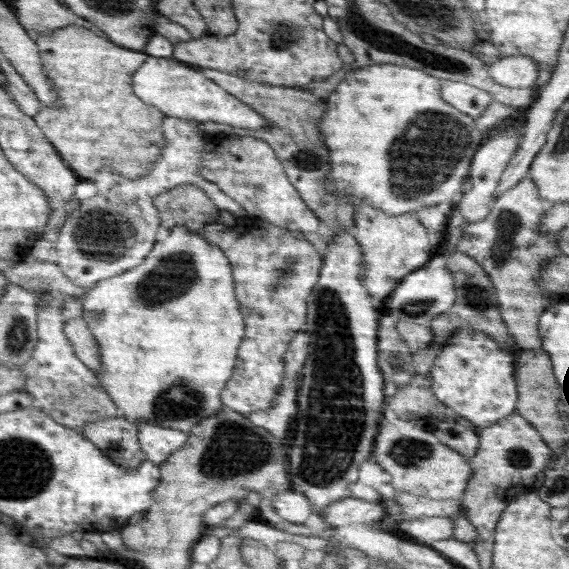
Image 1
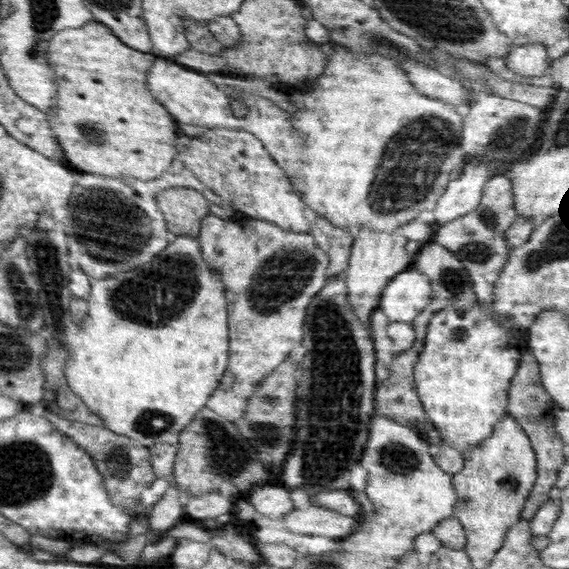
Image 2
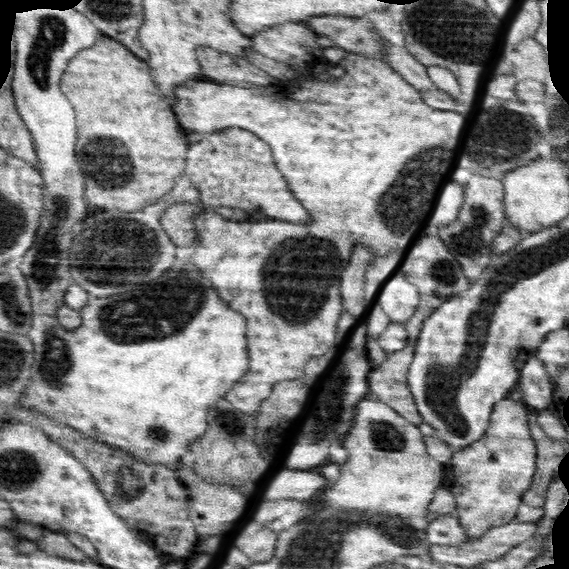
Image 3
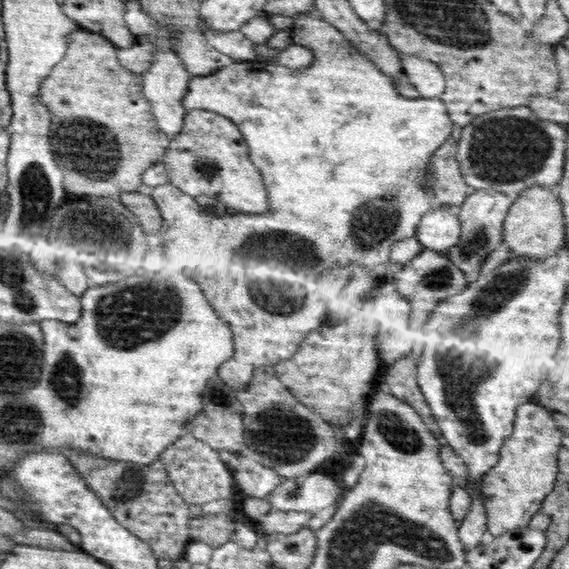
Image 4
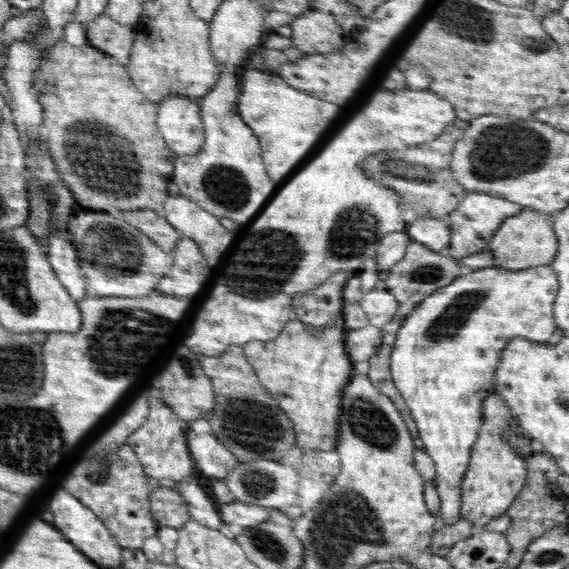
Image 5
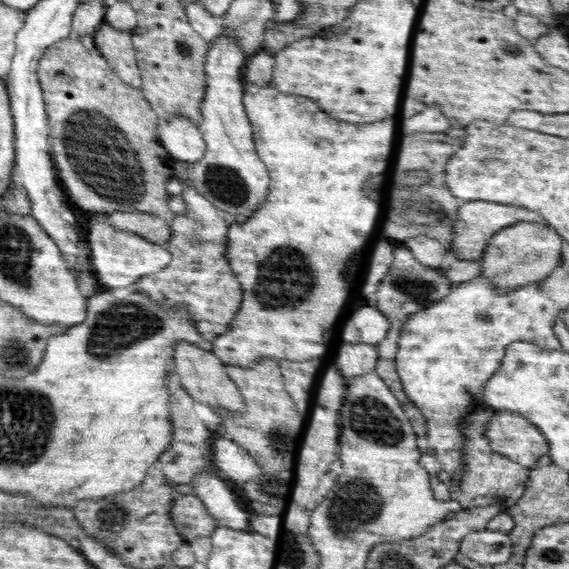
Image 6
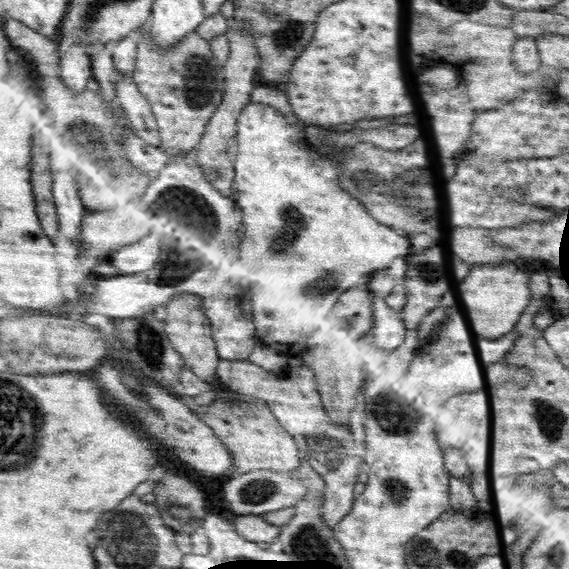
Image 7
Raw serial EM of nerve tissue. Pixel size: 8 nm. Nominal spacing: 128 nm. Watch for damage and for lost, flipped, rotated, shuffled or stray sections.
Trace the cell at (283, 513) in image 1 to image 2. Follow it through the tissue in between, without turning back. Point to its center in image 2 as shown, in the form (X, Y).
(271, 501)

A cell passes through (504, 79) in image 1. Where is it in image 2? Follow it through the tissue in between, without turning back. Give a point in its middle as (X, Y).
(530, 60)

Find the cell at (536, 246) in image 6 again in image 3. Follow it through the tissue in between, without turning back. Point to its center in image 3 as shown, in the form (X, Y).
(537, 197)

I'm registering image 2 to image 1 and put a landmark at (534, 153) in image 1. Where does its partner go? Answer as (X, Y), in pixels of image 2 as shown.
(526, 150)

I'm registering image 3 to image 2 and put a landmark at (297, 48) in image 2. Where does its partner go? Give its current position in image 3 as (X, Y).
(327, 66)

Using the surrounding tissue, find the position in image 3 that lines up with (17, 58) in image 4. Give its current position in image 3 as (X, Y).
(30, 64)

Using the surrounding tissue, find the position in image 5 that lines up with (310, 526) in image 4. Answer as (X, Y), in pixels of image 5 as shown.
(284, 523)

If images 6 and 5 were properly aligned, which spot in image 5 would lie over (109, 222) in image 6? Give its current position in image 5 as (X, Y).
(107, 225)

